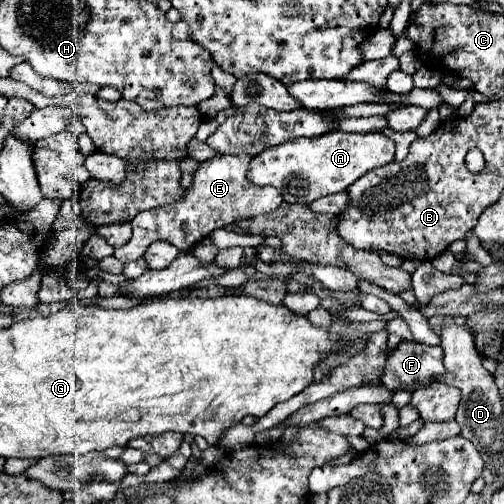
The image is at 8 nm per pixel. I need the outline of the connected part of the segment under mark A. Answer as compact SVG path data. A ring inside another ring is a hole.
M336 131L328 137L308 141L288 141L276 149L264 149L250 165L250 181L280 189L286 203L312 203L318 197L346 191L364 173L394 161L396 145L384 133L346 133Z

